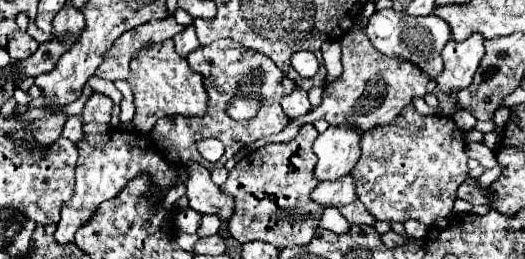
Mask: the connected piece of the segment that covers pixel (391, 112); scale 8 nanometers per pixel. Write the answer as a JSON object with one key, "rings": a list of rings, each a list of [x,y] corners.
{"rings":[[[354,29],[342,37],[342,65],[344,73],[340,79],[324,87],[322,101],[318,107],[314,107],[304,117],[290,120],[287,127],[278,134],[264,137],[252,143],[247,149],[242,148],[225,163],[225,168],[230,171],[248,152],[256,151],[268,143],[287,143],[292,141],[300,127],[306,123],[313,123],[317,119],[328,121],[332,127],[338,125],[356,125],[358,133],[364,135],[364,131],[372,131],[378,125],[390,123],[414,97],[424,97],[428,93],[430,79],[412,63],[402,59],[390,59],[382,55],[376,47],[370,43],[360,43],[360,31]]]}

